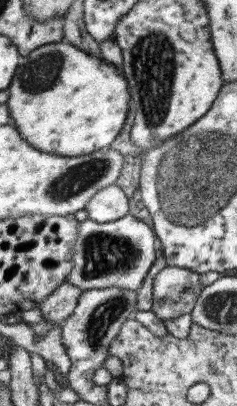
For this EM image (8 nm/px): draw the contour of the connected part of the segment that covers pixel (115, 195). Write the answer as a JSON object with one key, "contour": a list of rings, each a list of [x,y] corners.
{"contour":[[[115,183],[100,189],[90,201],[86,203],[85,210],[88,219],[98,223],[110,223],[130,214],[128,196]]]}

